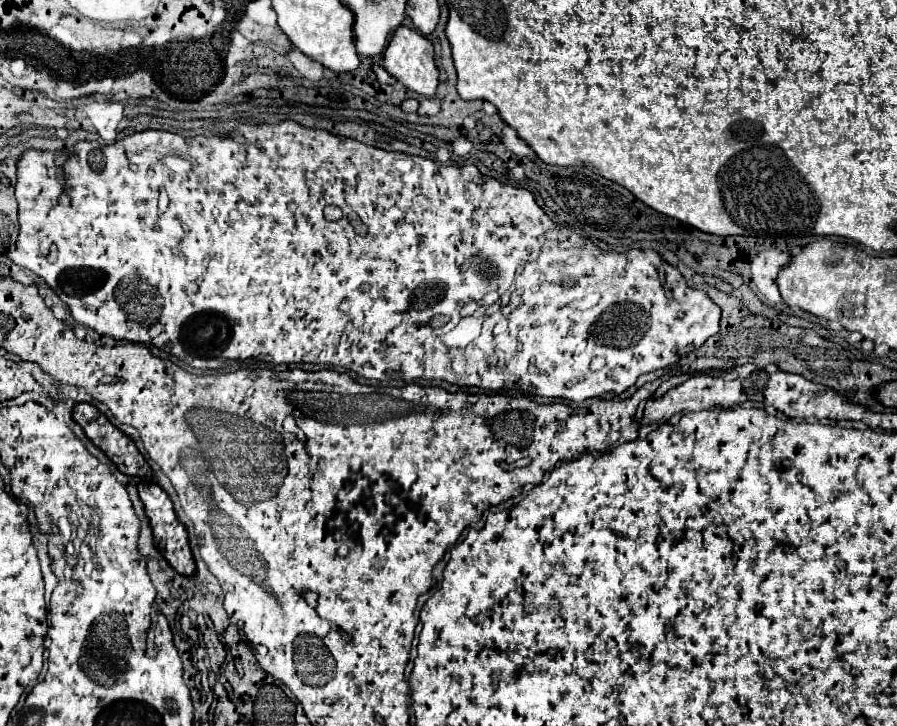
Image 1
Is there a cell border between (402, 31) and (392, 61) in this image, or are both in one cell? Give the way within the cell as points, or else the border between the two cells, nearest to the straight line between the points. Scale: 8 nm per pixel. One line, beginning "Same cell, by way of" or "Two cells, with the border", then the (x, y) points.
Same cell, by way of (399, 46)

